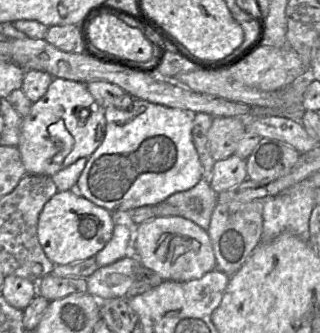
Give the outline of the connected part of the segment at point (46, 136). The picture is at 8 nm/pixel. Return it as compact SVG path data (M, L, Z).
M54 77L45 95L33 103L29 114L23 117L17 148L26 174L53 176L79 158L88 158L101 145L105 134L105 109L97 103L86 84Z

